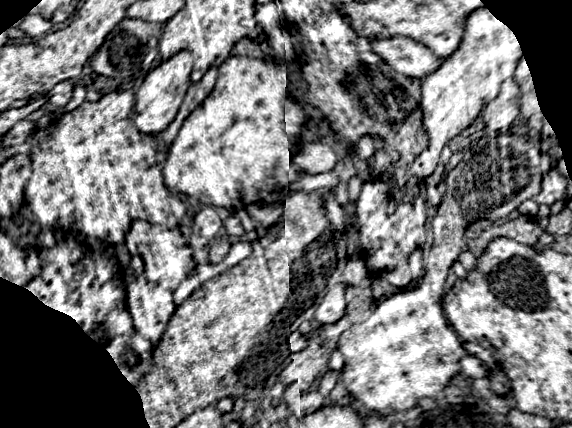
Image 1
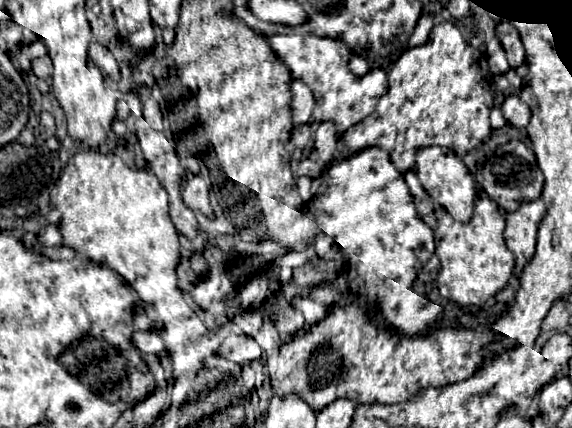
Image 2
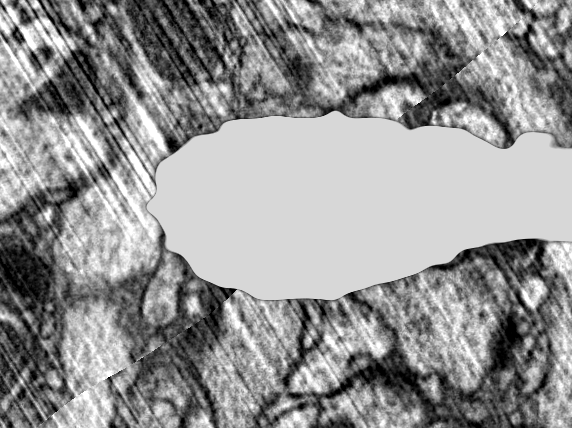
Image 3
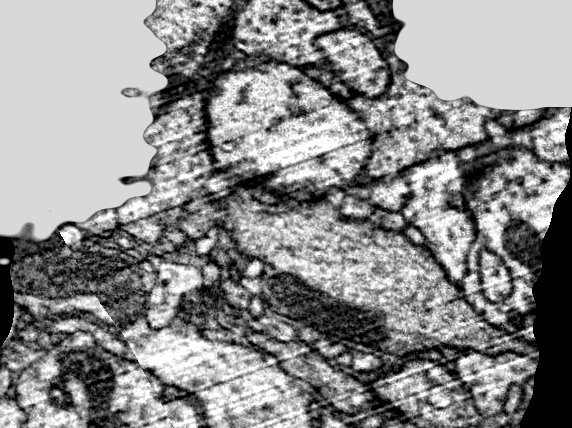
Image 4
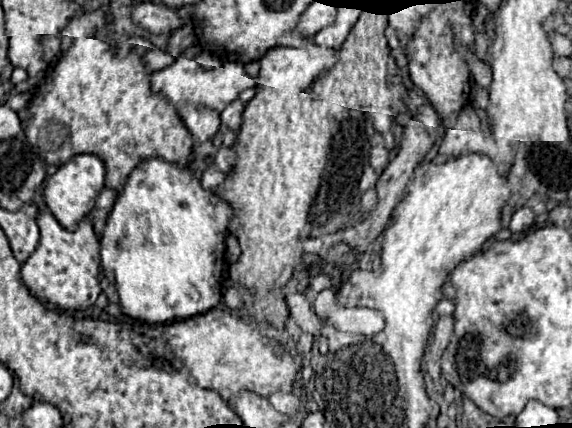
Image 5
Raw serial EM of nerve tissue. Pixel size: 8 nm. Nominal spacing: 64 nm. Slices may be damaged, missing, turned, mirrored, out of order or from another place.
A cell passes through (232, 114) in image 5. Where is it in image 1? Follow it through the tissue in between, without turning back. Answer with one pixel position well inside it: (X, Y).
(217, 252)

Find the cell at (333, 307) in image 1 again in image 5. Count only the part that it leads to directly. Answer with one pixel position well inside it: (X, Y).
(378, 155)

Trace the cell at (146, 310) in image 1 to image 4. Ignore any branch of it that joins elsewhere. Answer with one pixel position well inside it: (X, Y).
(450, 231)

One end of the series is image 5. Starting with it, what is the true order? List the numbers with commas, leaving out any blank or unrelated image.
5, 4, 3, 2, 1

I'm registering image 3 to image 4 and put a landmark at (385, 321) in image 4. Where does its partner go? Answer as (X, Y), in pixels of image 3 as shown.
(217, 337)

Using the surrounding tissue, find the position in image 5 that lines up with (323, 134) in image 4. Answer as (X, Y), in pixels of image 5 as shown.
(154, 206)

